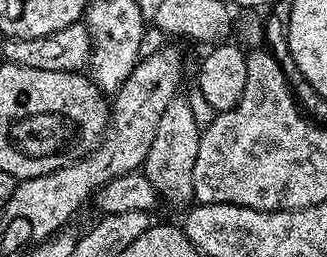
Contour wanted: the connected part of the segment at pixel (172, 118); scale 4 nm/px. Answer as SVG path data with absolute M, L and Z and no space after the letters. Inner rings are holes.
M178 94L163 110L163 118L159 118L159 130L155 130L155 139L151 142L151 150L147 150L147 158L143 165L143 173L158 192L160 199L173 204L181 204L184 200L194 199L193 183L195 182L195 158L199 155L199 142L203 129L199 123L198 113Z

